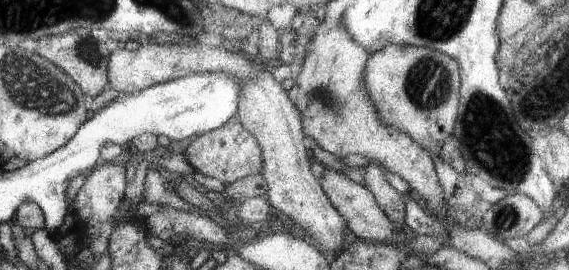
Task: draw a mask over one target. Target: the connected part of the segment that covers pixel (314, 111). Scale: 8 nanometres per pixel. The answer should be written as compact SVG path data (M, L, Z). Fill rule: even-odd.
M325 16L325 19L315 28L311 40L313 50L305 54L299 74L294 78L289 90L286 90L291 103L299 110L302 133L309 139L313 139L321 149L337 158L342 159L347 154L358 154L381 164L383 168L405 180L412 191L425 199L426 208L430 214L443 216L445 202L441 198L441 188L437 184L434 159L417 142L411 140L411 136L404 134L403 130L388 126L379 118L379 112L375 110L375 104L372 102L372 97L367 94L363 82L363 69L370 54L347 36L338 20Z

